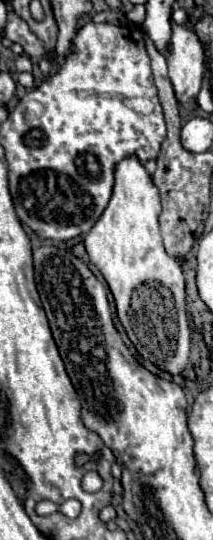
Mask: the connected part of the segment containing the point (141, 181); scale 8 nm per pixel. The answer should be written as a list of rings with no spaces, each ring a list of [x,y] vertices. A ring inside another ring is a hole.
[[[126,157],[114,167],[114,189],[112,197],[96,221],[96,225],[90,229],[90,233],[84,239],[86,253],[90,261],[100,269],[104,275],[114,301],[116,301],[116,313],[120,323],[124,325],[130,341],[136,345],[138,353],[158,365],[160,369],[168,373],[182,373],[182,369],[188,363],[190,353],[190,327],[188,327],[188,315],[186,315],[186,293],[184,293],[184,275],[180,269],[180,263],[170,259],[162,245],[162,235],[158,227],[158,215],[160,215],[160,193],[154,185],[150,173],[144,169],[138,157]],[[138,291],[138,305],[134,305],[132,295]]]

